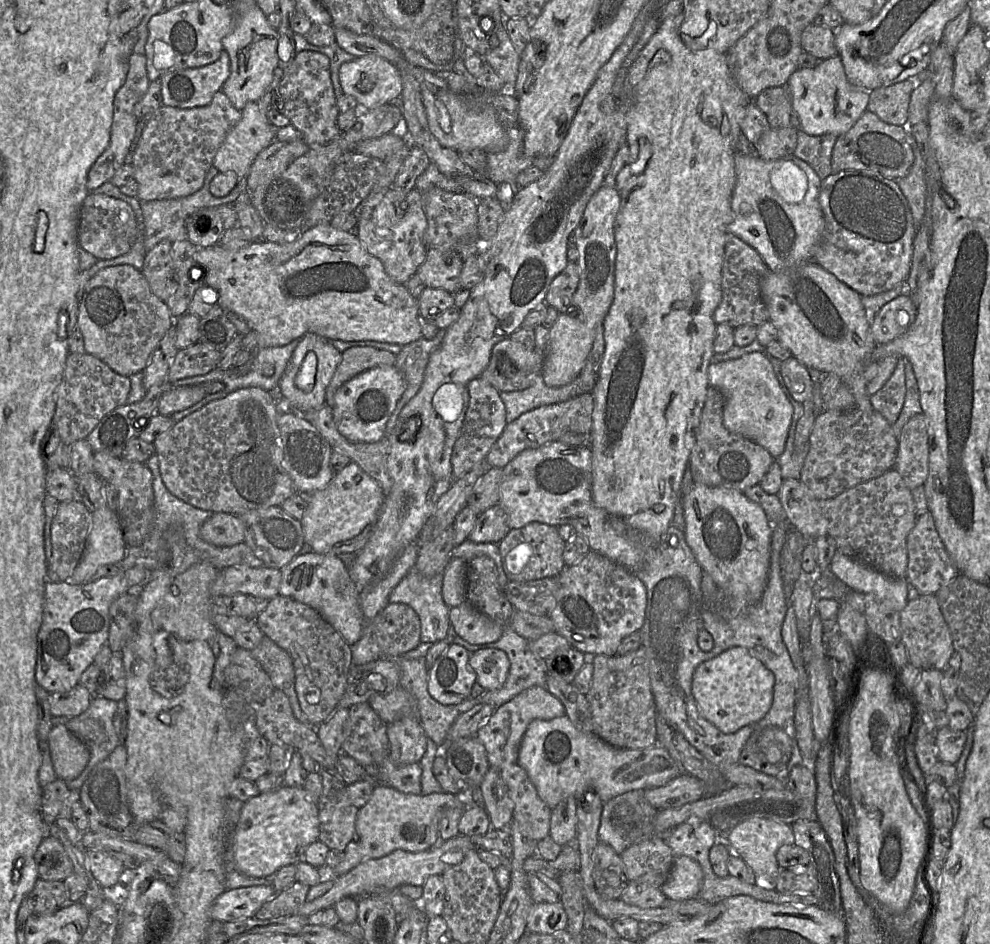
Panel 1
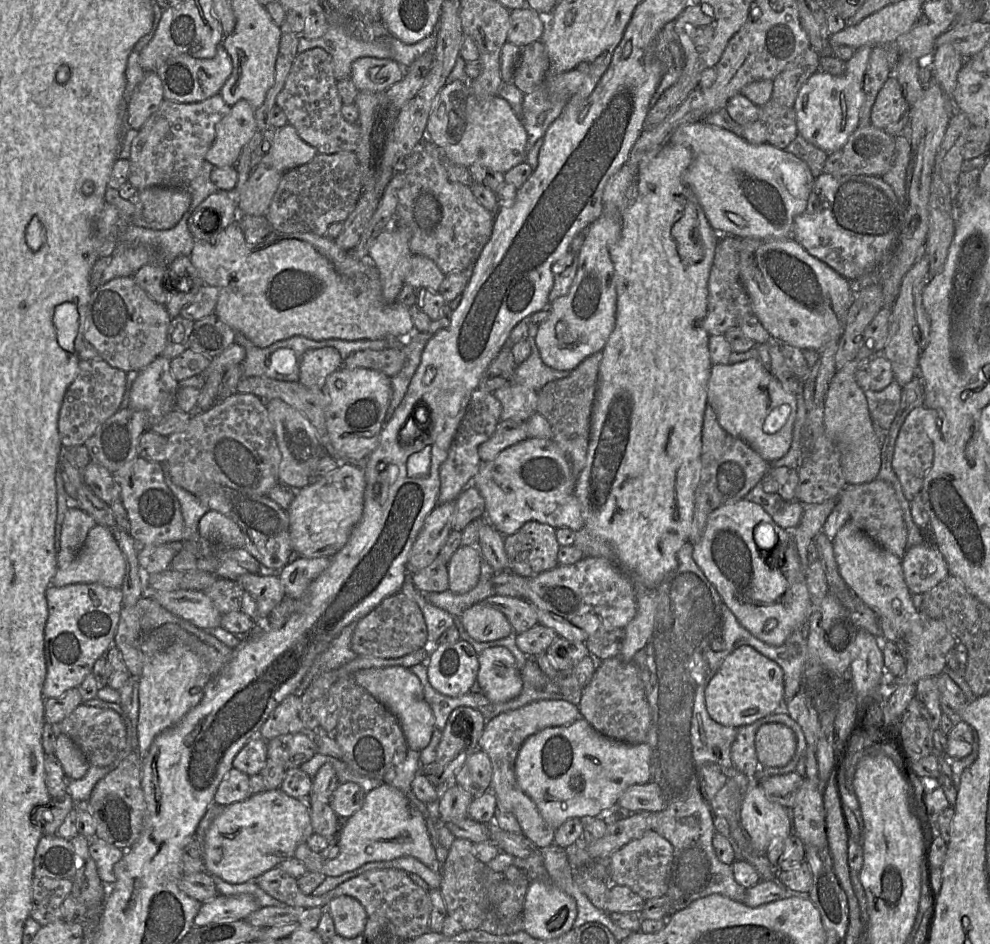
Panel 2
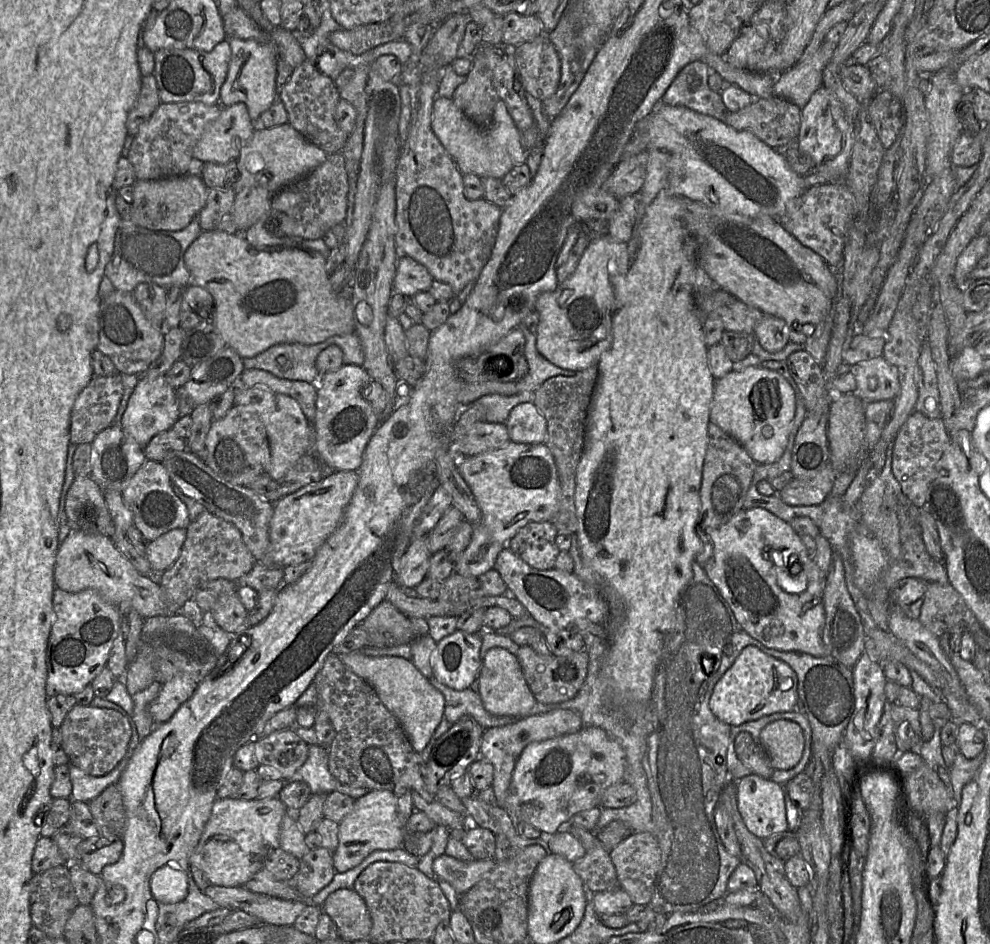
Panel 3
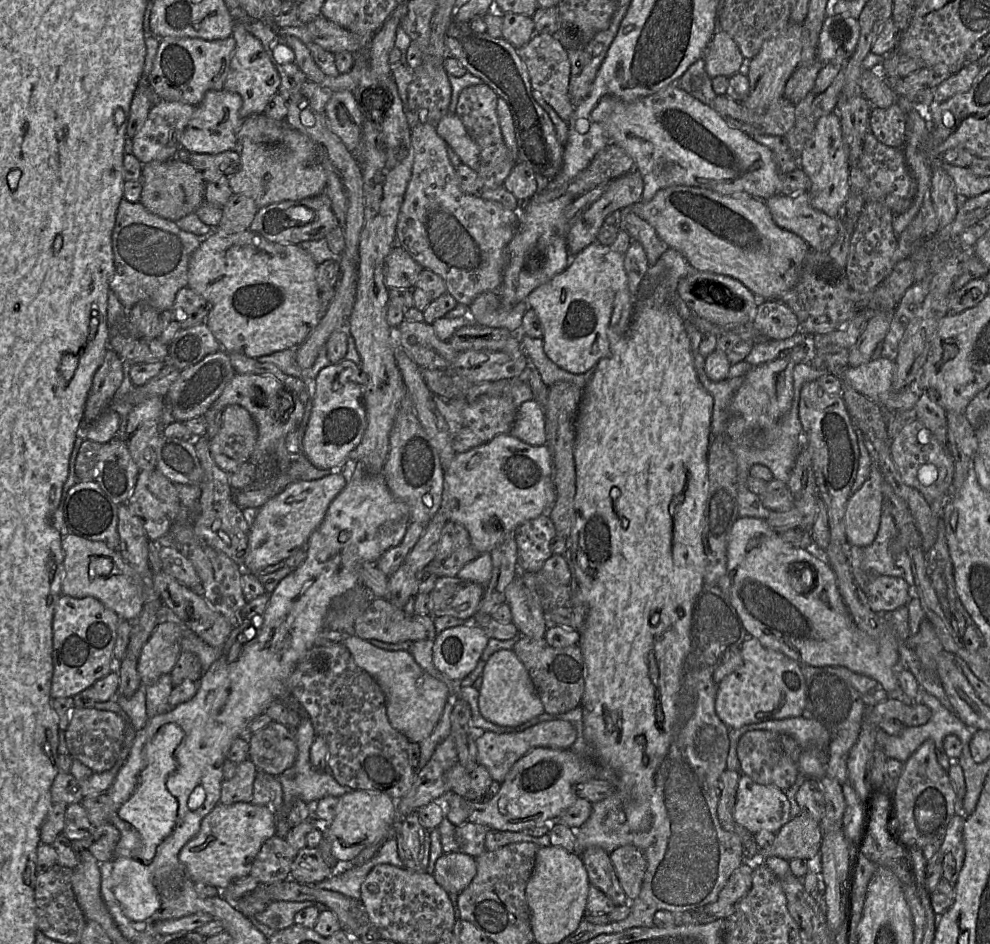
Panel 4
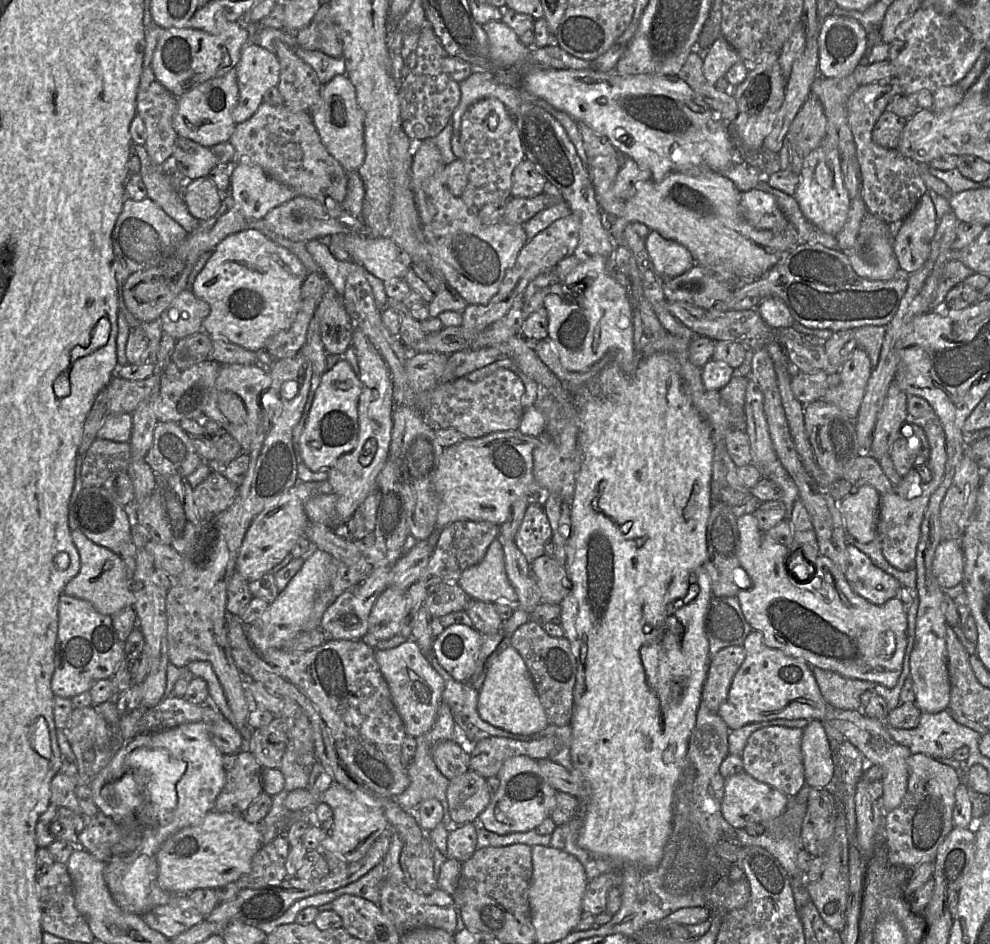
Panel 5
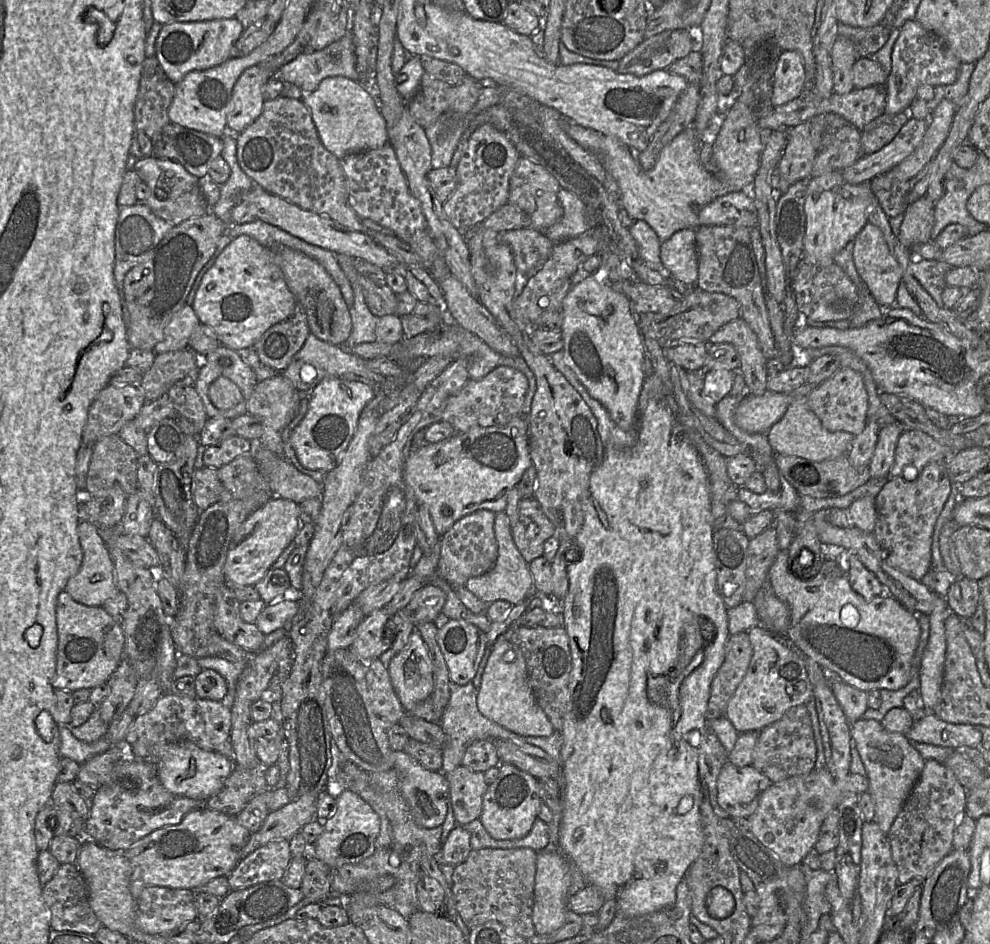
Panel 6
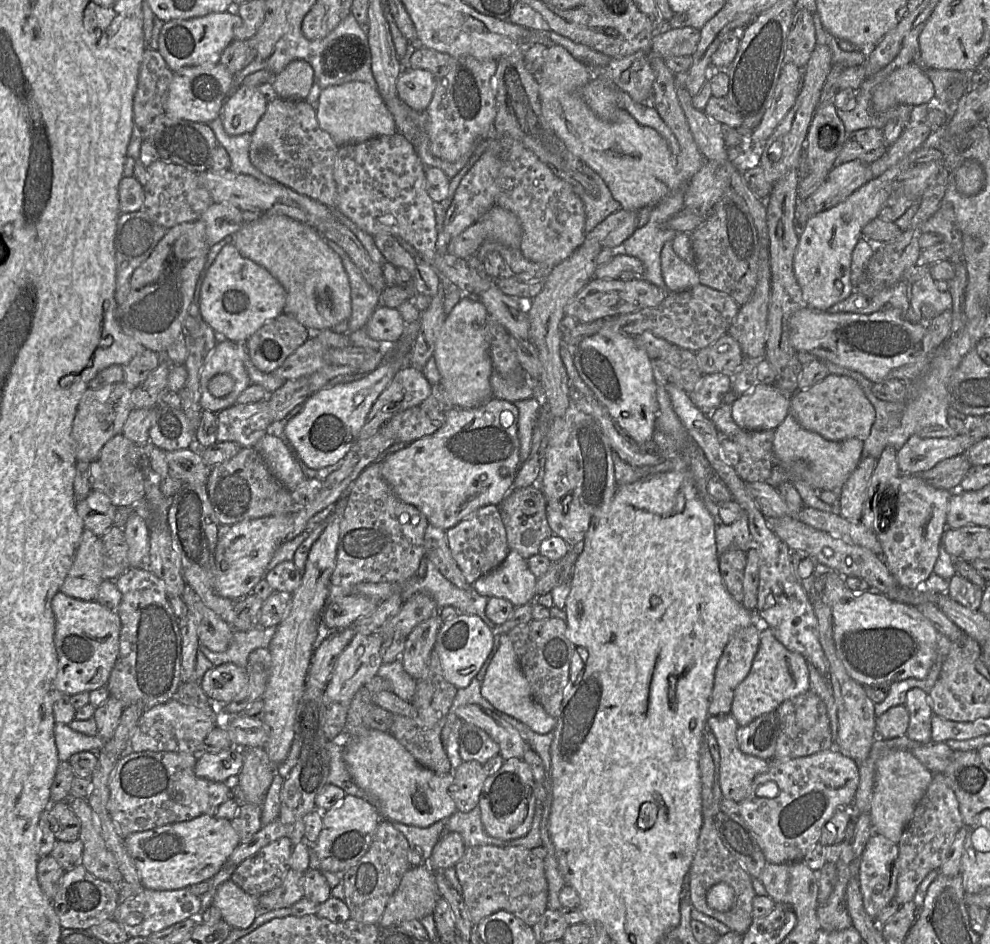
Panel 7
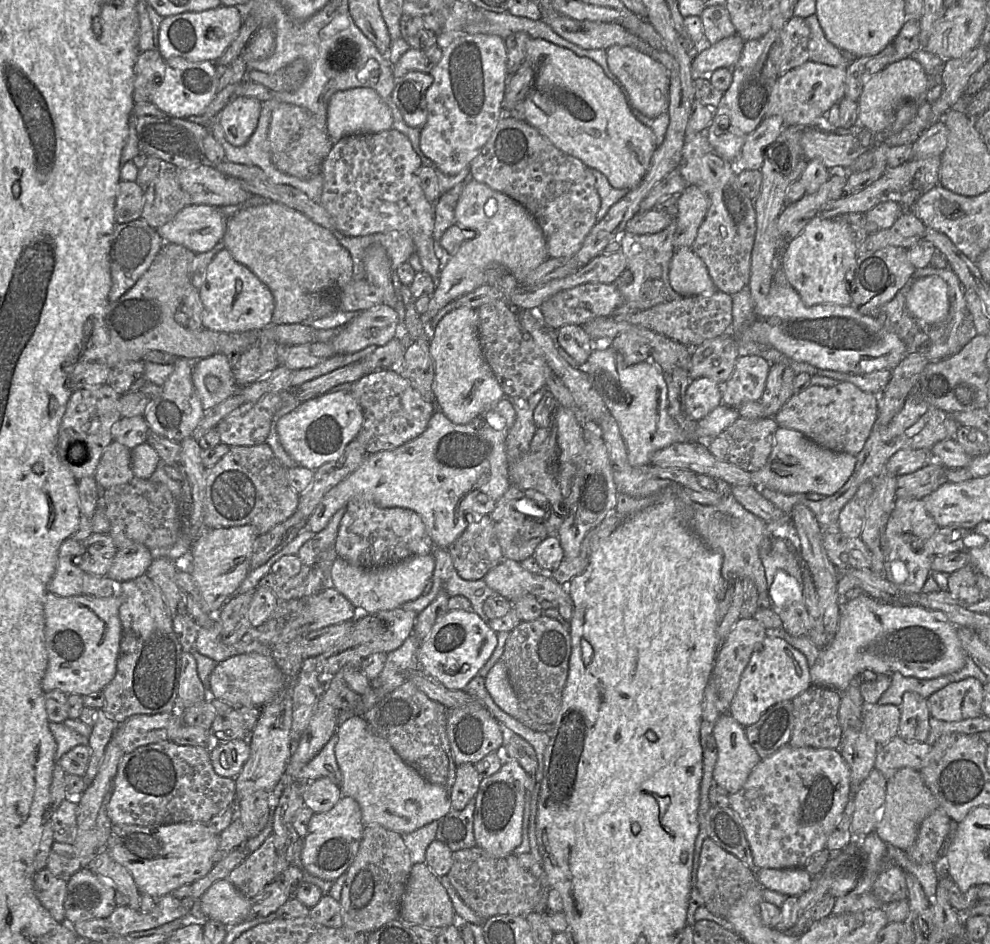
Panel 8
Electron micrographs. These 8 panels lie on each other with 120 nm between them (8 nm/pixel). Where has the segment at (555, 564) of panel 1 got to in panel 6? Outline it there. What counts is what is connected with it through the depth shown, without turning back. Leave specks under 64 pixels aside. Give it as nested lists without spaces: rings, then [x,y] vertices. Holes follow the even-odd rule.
[[[535,497],[521,499],[518,522],[511,528],[515,545],[527,563],[544,553],[544,543],[556,529]]]

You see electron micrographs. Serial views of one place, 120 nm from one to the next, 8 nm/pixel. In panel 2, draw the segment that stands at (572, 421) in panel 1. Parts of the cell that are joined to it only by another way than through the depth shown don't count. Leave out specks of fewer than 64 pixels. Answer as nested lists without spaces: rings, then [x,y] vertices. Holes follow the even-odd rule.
[[[500,421],[491,437],[478,448],[480,460],[492,461],[504,449],[528,439],[526,422]]]

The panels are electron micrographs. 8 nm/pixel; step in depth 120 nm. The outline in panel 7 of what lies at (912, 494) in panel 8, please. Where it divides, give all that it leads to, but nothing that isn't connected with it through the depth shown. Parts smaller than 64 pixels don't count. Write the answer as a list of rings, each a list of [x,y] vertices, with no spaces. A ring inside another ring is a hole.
[[[957,455],[939,462],[918,476],[934,488],[955,491],[970,467],[972,465],[965,455]]]

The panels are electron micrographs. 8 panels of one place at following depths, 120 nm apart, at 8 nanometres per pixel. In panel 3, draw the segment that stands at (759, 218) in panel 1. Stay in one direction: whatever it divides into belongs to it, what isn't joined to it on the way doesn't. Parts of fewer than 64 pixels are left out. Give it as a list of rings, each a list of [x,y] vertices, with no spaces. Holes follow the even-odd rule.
[[[659,103],[648,116],[638,122],[636,129],[647,133],[648,162],[644,184],[636,195],[636,221],[632,236],[627,243],[630,264],[639,249],[639,222],[648,205],[660,192],[689,198],[728,213],[738,213],[750,217],[768,215],[778,219],[788,204],[801,196],[807,189],[802,175],[794,172],[785,158],[774,148],[752,133],[736,130],[712,116],[695,112],[683,106]]]

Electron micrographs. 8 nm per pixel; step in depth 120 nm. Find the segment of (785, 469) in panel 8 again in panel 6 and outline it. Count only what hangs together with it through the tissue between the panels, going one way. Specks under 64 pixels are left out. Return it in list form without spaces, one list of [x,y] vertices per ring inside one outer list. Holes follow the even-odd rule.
[[[797,397],[788,406],[783,417],[766,432],[775,455],[797,456],[814,461],[824,461],[848,455],[855,435],[848,432],[830,432],[809,408],[807,397]]]

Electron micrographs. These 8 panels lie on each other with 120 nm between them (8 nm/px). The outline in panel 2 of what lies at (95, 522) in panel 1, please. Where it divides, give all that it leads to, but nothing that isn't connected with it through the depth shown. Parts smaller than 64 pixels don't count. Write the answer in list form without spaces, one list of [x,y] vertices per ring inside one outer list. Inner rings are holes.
[[[96,524],[87,534],[84,545],[76,558],[65,568],[58,568],[51,584],[60,587],[70,584],[99,583],[111,588],[120,588],[125,575],[125,558],[112,531]]]

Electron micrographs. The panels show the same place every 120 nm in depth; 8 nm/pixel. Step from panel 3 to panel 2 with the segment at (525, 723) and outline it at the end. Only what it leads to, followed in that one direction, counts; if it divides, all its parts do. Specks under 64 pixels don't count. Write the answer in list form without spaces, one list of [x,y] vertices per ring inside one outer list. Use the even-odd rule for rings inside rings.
[[[539,700],[516,710],[503,712],[486,722],[479,739],[479,748],[490,758],[492,764],[491,791],[497,799],[497,806],[517,818],[523,835],[539,849],[554,843],[555,830],[541,817],[535,803],[520,788],[515,774],[515,763],[522,744],[530,736],[545,728],[565,726],[582,719],[578,706],[563,700]]]

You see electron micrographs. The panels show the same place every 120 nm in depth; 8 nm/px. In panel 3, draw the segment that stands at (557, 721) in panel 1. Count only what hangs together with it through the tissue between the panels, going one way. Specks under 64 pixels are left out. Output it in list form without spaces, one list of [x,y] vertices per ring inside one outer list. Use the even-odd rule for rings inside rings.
[[[585,727],[573,734],[531,743],[525,747],[516,762],[505,810],[512,821],[527,823],[542,833],[568,831],[569,820],[575,814],[599,807],[603,792],[608,787],[623,782],[625,766],[626,756],[622,746],[598,727]]]

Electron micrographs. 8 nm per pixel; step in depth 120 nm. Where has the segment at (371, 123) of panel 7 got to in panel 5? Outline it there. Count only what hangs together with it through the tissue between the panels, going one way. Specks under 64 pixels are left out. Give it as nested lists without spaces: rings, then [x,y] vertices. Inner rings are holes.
[[[336,75],[321,87],[320,99],[310,110],[313,124],[328,153],[346,170],[355,172],[364,162],[364,114],[356,100],[356,91],[344,75]]]

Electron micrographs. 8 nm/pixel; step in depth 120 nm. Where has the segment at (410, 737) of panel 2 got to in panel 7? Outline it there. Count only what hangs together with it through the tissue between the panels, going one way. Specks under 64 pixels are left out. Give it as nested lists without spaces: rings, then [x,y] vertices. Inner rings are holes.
[[[439,614],[417,625],[408,635],[401,655],[404,670],[416,681],[426,674],[430,654],[443,621]]]

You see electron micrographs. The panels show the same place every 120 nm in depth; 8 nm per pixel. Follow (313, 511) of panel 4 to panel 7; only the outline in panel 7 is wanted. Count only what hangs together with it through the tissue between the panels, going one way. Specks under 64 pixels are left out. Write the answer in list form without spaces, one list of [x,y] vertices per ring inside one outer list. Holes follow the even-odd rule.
[[[293,512],[241,521],[219,529],[214,552],[214,578],[217,593],[231,600],[250,594],[266,574],[275,552],[285,541],[293,526]]]

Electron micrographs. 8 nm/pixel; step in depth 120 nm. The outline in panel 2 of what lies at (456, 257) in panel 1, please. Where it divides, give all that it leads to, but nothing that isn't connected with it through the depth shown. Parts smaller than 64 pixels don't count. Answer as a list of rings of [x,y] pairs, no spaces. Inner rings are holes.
[[[413,254],[411,268],[404,283],[412,286],[415,290],[428,289],[438,292],[445,277],[446,275],[433,260],[420,254]]]

